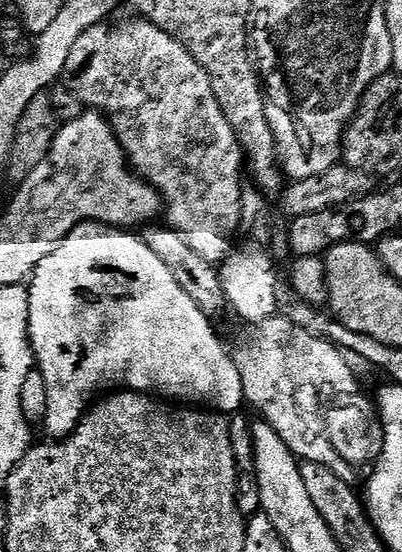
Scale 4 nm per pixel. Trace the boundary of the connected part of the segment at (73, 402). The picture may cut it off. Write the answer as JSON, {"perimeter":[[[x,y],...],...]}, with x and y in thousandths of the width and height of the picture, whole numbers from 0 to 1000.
{"perimeter":[[[241,404],[194,408],[164,431],[147,440],[90,486],[70,509],[75,525],[75,625],[85,630],[85,652],[92,674],[102,676],[114,703],[114,752],[109,772],[134,795],[162,795],[184,783],[184,775],[199,768],[226,739],[229,728],[246,717],[244,705],[254,708],[331,708],[381,716],[393,723],[410,723],[423,730],[460,730],[473,737],[510,737],[515,743],[555,752],[582,752],[602,741],[607,721],[602,717],[602,696],[597,694],[597,672],[587,672],[587,658],[570,630],[552,627],[547,612],[532,605],[525,576],[505,571],[498,556],[468,542],[458,520],[428,505],[428,491],[378,462],[378,455],[353,435],[351,428],[333,429],[323,418],[306,418],[294,411],[266,411]]]}

